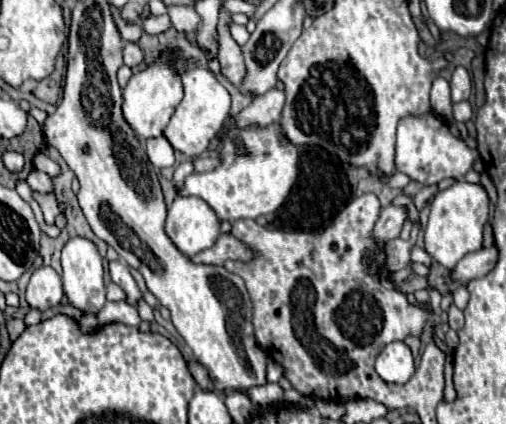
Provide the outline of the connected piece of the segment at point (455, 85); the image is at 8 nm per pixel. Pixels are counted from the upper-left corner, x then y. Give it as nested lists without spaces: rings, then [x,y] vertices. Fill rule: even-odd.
[[[457,67],[453,71],[453,77],[451,77],[451,101],[453,103],[459,103],[459,101],[465,101],[469,99],[471,95],[471,75],[465,67]]]

